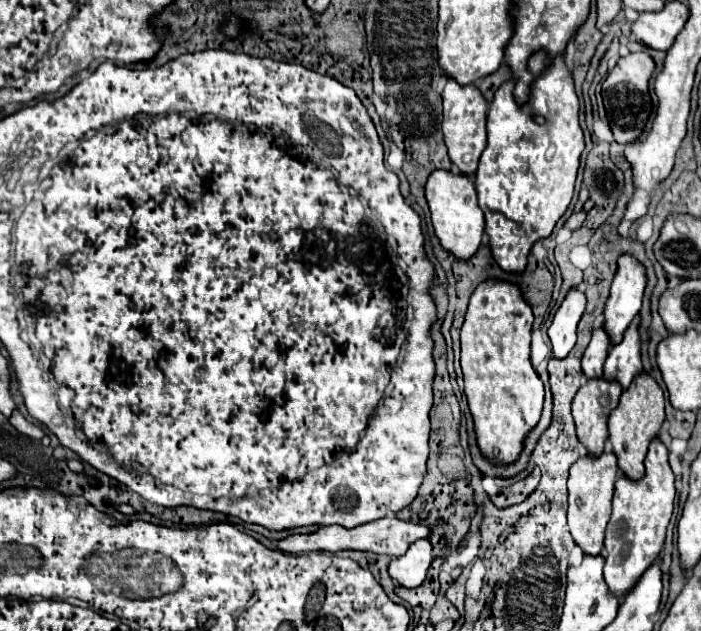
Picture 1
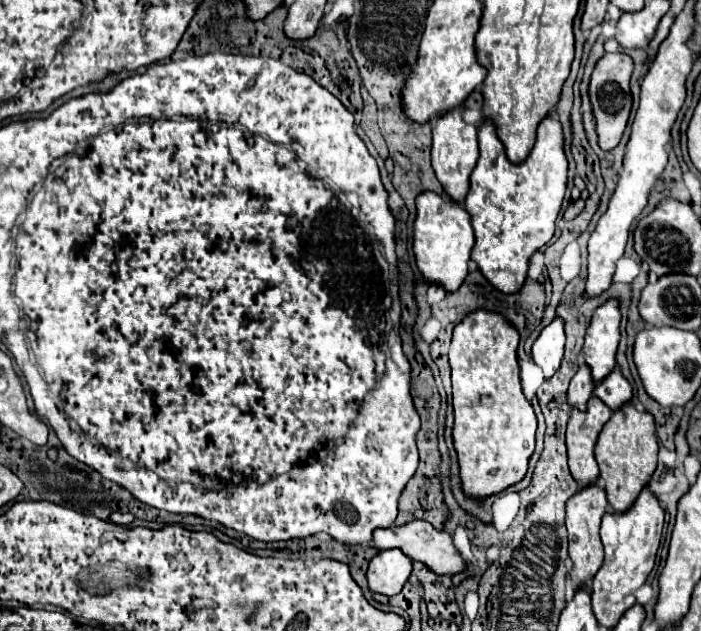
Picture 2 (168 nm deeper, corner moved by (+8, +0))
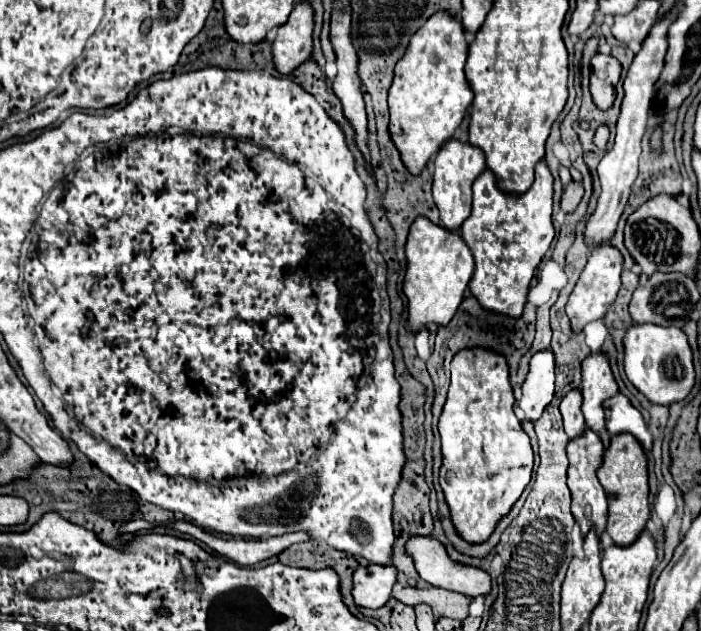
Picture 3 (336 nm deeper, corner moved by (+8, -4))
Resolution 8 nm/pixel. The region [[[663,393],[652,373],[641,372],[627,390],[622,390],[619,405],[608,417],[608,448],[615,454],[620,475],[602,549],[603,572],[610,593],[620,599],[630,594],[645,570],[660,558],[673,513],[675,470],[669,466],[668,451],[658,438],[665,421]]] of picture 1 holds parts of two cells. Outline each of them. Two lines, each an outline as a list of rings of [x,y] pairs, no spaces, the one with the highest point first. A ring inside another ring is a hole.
[[[641,372],[627,390],[622,390],[619,405],[608,417],[608,448],[615,454],[620,474],[639,481],[645,473],[645,458],[653,439],[658,438],[665,421],[663,391],[652,373]]]
[[[659,438],[653,439],[650,443],[644,464],[646,470],[639,481],[631,481],[623,474],[620,474],[616,480],[612,512],[602,549],[605,583],[610,593],[620,599],[630,594],[631,589],[645,574],[645,570],[651,567],[657,558],[660,558],[660,553],[664,548],[665,533],[667,533],[674,508],[675,470],[669,466],[668,451]]]

